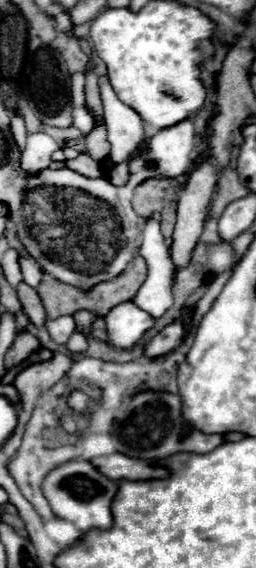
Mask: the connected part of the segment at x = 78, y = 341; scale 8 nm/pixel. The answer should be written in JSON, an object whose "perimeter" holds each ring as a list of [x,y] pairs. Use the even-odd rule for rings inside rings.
{"perimeter":[[[73,332],[73,336],[67,340],[67,348],[71,352],[83,352],[87,348],[87,336],[81,332]]]}

